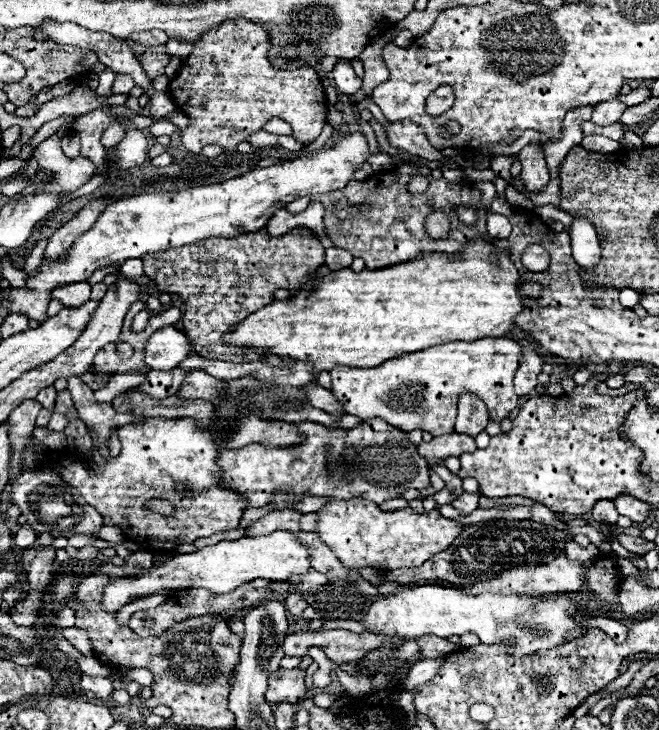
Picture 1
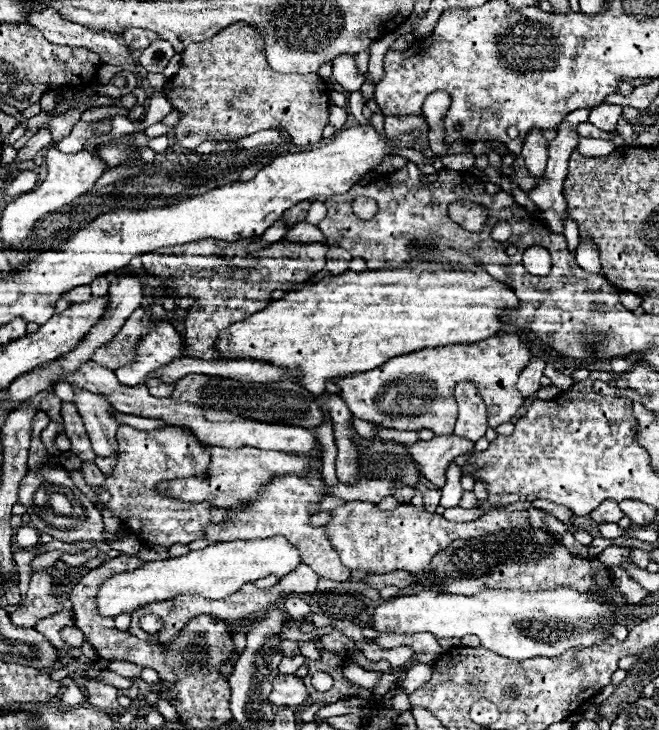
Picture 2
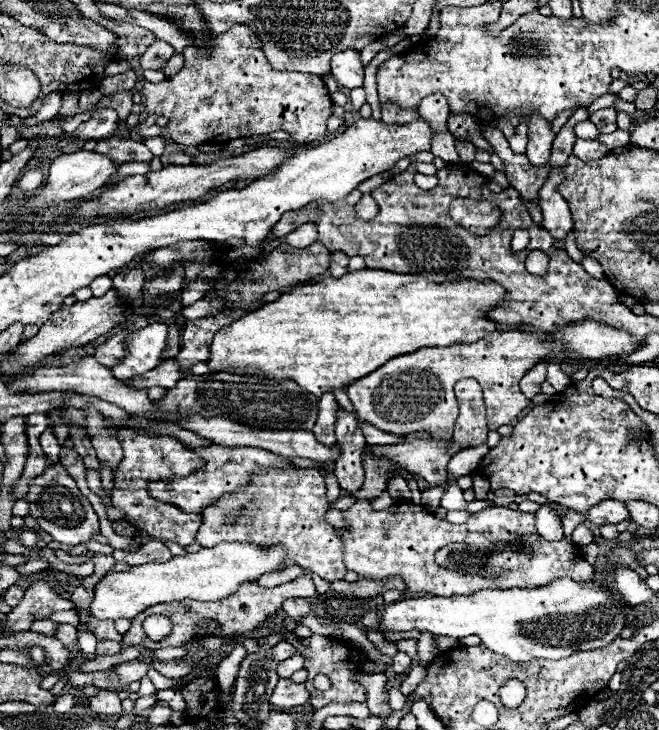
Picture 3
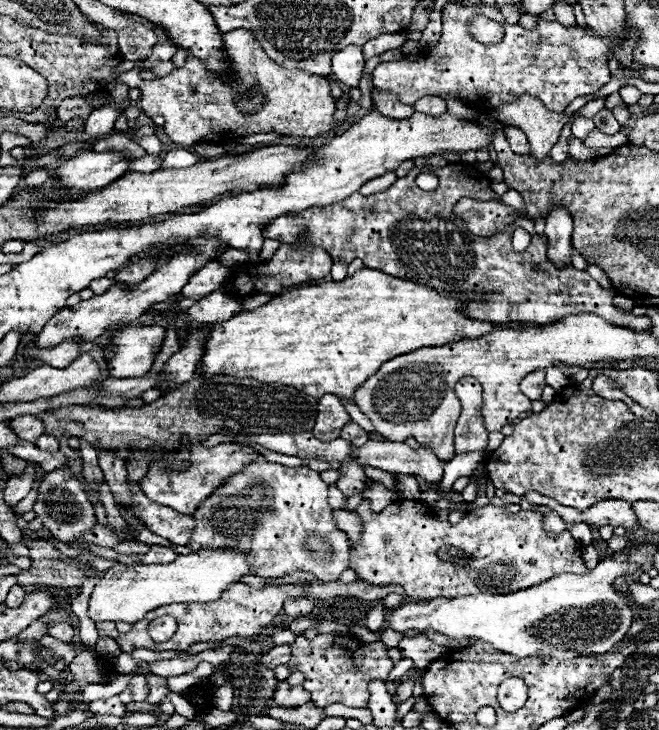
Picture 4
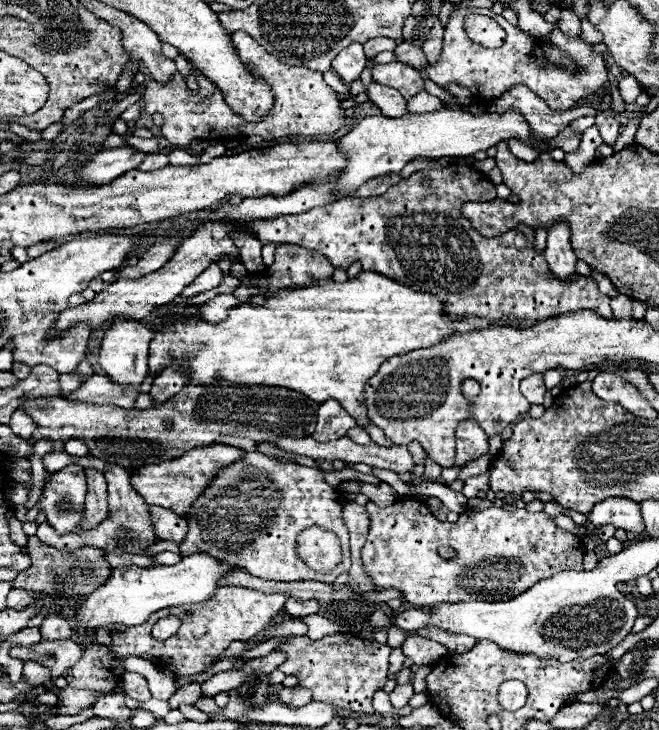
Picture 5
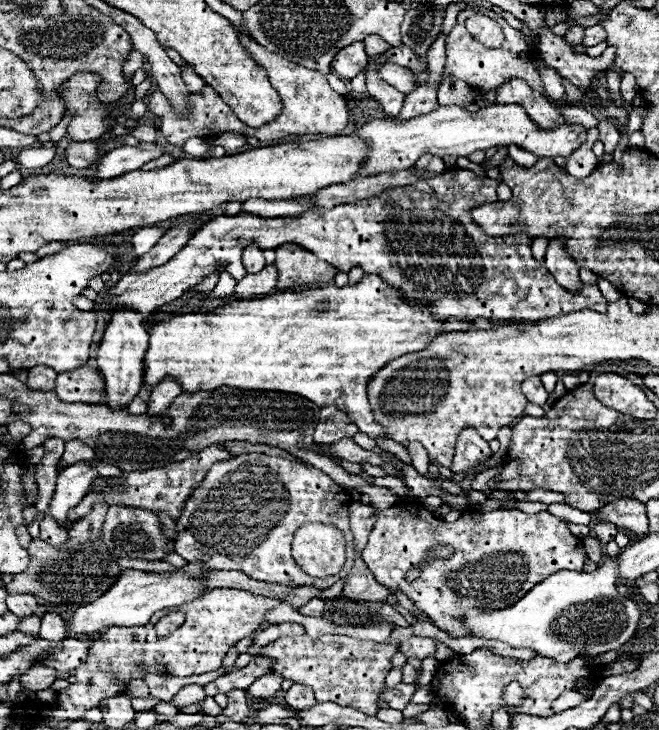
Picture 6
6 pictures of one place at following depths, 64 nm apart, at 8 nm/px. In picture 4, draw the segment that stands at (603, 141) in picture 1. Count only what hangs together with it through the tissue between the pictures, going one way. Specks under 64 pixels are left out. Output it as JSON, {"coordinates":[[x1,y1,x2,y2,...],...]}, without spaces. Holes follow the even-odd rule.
{"coordinates":[[570,136,570,140,568,140,568,152,570,152,570,156,576,156,578,160,598,158,598,154,596,154,594,150,586,148,586,146,582,144,582,140,580,140,580,138,574,138,574,136]]}

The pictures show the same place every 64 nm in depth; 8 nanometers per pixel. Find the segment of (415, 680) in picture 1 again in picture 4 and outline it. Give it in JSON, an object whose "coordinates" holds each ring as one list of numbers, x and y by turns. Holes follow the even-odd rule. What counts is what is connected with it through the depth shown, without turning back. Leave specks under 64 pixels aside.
{"coordinates":[[406,680,396,688,396,704,406,702,412,696,412,688,414,688,414,680]]}

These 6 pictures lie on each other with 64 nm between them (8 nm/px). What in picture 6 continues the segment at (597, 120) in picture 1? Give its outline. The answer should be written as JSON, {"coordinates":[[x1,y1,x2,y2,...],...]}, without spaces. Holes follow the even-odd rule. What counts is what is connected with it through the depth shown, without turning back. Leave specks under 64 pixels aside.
{"coordinates":[[600,120,598,130,600,130,600,140,604,142,604,152,612,156,616,150,616,144,620,140,620,130,616,128,616,124,612,124,608,120]]}

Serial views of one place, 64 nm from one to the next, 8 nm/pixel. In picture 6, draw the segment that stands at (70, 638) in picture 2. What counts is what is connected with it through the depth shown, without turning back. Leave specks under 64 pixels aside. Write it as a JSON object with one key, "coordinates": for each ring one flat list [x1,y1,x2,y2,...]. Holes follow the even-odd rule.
{"coordinates":[[44,614,42,616,42,626,40,626,40,636,44,640,64,640,66,638,66,622,58,614]]}

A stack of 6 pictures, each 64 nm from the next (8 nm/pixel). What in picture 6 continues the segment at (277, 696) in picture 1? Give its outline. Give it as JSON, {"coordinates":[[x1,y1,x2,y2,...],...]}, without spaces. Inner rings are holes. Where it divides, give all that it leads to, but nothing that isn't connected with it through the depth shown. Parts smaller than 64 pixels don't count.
{"coordinates":[[292,684,292,688,284,694,284,698,294,710,308,710,308,708,316,706,314,690,304,684]]}

